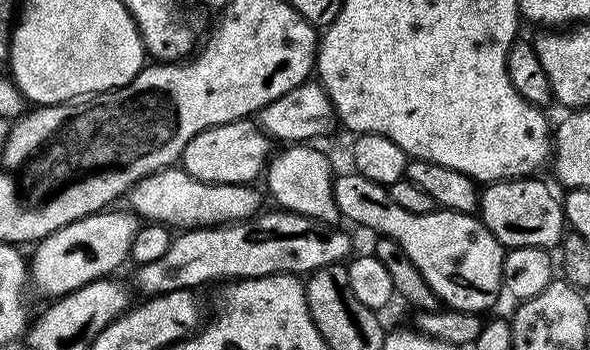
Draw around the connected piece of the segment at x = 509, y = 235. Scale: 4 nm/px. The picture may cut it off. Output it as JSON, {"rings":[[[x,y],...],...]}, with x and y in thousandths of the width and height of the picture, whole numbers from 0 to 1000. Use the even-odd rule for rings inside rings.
{"rings":[[[856,511],[832,520],[814,554],[810,617],[820,634],[822,649],[846,683],[847,697],[861,711],[912,706],[936,717],[941,714],[941,700],[944,709],[956,686],[959,663],[956,589],[951,566],[936,554],[936,540],[925,520],[902,514],[908,511]]]}

